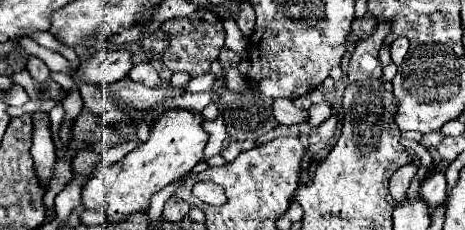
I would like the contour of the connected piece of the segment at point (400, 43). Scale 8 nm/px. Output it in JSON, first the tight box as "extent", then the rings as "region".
{"extent":[391,37,409,65],"region":[[[405,37],[395,39],[393,45],[391,45],[391,61],[393,61],[395,65],[401,65],[401,61],[403,61],[403,57],[405,57],[407,49],[409,49],[409,41],[407,41]]]}

